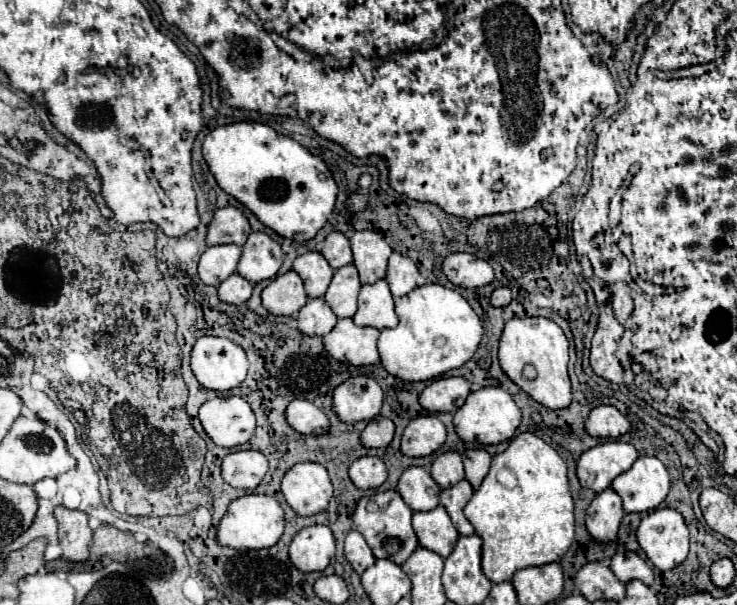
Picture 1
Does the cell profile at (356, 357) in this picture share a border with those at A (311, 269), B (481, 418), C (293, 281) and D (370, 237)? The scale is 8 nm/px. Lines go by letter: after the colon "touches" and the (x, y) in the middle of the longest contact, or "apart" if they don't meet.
A: apart
B: apart
C: apart
D: apart

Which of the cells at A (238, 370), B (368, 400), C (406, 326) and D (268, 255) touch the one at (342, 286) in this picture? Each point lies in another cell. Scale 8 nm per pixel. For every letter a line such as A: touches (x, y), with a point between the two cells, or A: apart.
A: apart
B: apart
C: apart
D: apart

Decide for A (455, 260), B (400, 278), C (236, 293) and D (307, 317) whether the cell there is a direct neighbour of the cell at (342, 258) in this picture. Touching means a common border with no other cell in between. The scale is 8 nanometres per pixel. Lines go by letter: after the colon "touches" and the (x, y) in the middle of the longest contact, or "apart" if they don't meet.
A: apart
B: apart
C: apart
D: apart

